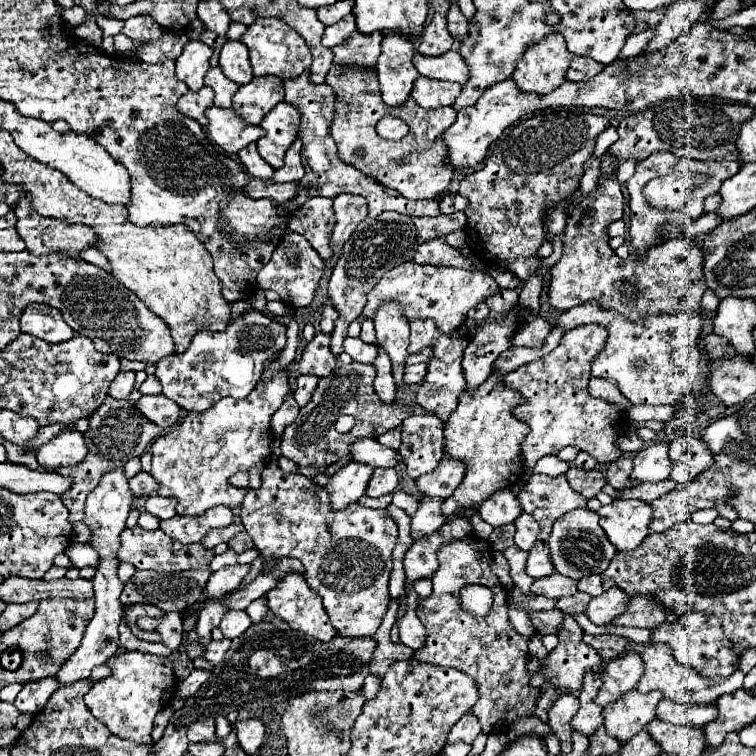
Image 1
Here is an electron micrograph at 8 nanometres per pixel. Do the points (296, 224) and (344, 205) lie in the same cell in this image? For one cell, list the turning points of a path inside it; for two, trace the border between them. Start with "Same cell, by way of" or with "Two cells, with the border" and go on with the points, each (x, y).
Two cells, with the border (333, 199), (333, 209), (336, 217), (336, 225), (333, 229), (331, 245), (334, 253), (334, 259)

